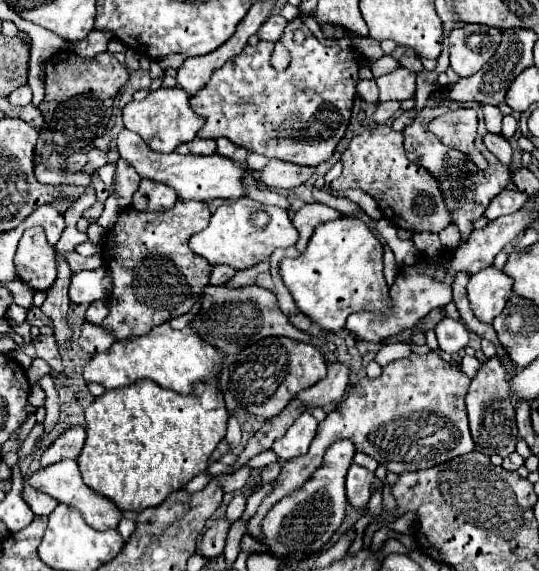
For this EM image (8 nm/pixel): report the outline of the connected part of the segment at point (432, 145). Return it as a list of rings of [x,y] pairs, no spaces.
[[[433,96],[427,100],[427,106],[419,112],[419,116],[413,120],[411,126],[407,126],[403,130],[405,134],[405,150],[407,150],[407,158],[423,168],[427,168],[435,178],[437,182],[441,184],[441,190],[445,194],[445,200],[447,200],[447,206],[451,208],[451,214],[453,214],[453,222],[459,226],[461,234],[463,236],[469,236],[473,232],[473,222],[483,216],[483,212],[487,210],[489,202],[503,190],[509,186],[511,182],[511,172],[509,172],[509,166],[503,166],[501,162],[497,162],[497,158],[493,158],[493,154],[489,150],[485,150],[483,146],[483,134],[487,132],[485,128],[485,122],[483,122],[483,114],[479,110],[479,136],[475,140],[475,146],[479,148],[479,152],[487,158],[489,162],[489,168],[487,170],[477,170],[477,166],[471,166],[471,162],[467,162],[467,156],[459,150],[451,150],[447,146],[443,146],[439,142],[439,138],[429,132],[429,122],[437,116],[443,114],[443,110],[451,110],[451,108],[457,108],[459,104],[449,104],[449,106],[433,106]]]

